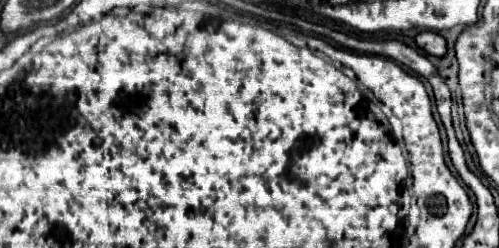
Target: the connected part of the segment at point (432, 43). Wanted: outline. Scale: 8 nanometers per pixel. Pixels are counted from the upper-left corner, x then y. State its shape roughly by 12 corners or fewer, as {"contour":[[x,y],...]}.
{"contour":[[420,32],[416,44],[426,54],[444,56],[446,40],[436,32]]}

